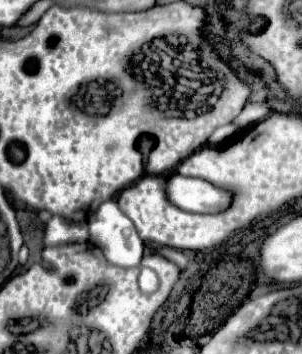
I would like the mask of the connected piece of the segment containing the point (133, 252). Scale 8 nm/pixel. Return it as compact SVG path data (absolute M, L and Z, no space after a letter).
M117 200L103 202L91 216L89 216L89 242L103 250L103 256L115 266L137 266L143 256L143 240L135 232L133 222L121 212Z

